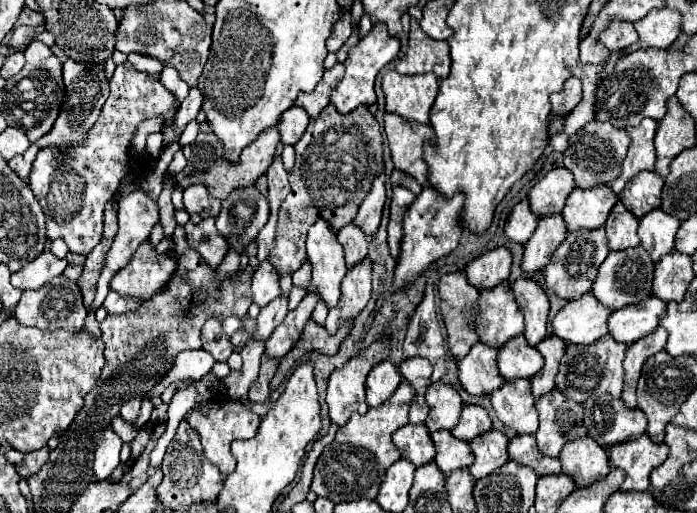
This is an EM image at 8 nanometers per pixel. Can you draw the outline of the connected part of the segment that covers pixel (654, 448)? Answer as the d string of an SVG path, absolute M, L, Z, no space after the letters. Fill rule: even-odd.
M647 434L611 446L609 450L611 466L623 468L627 474L625 482L621 484L621 490L645 492L649 488L651 470L663 464L667 454L669 446L665 442L655 444Z

